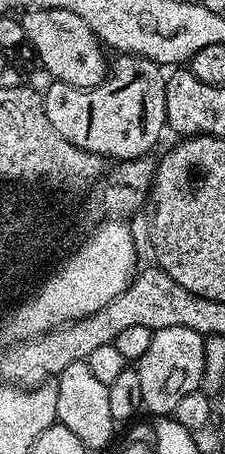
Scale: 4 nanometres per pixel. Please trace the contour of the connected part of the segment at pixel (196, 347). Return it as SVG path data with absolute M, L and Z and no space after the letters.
M169 326L152 331L149 350L145 350L137 362L143 407L148 413L152 412L152 417L170 417L185 394L200 391L205 370L204 339L200 332L185 326Z

